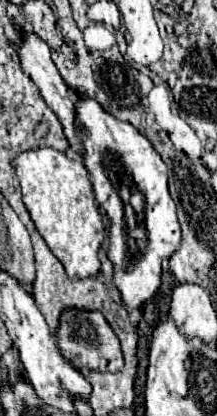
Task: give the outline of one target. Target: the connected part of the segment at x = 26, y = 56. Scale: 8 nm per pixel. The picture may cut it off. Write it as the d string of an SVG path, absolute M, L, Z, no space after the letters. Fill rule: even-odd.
M19 31L19 39L21 39L21 43L19 43L19 51L17 51L17 53L19 53L19 59L21 59L21 69L25 71L25 75L29 75L29 77L33 79L33 83L39 87L41 97L45 99L45 103L47 103L47 105L55 111L55 115L59 117L59 121L61 121L61 125L63 125L63 129L65 129L65 135L67 135L71 147L73 147L77 153L83 153L83 151L81 151L81 141L79 141L79 137L77 137L77 129L75 129L75 105L73 105L73 97L71 97L69 87L65 85L61 73L57 71L57 67L55 67L55 63L53 63L53 59L51 59L51 49L49 49L49 45L47 45L43 39L39 39L35 33Z

